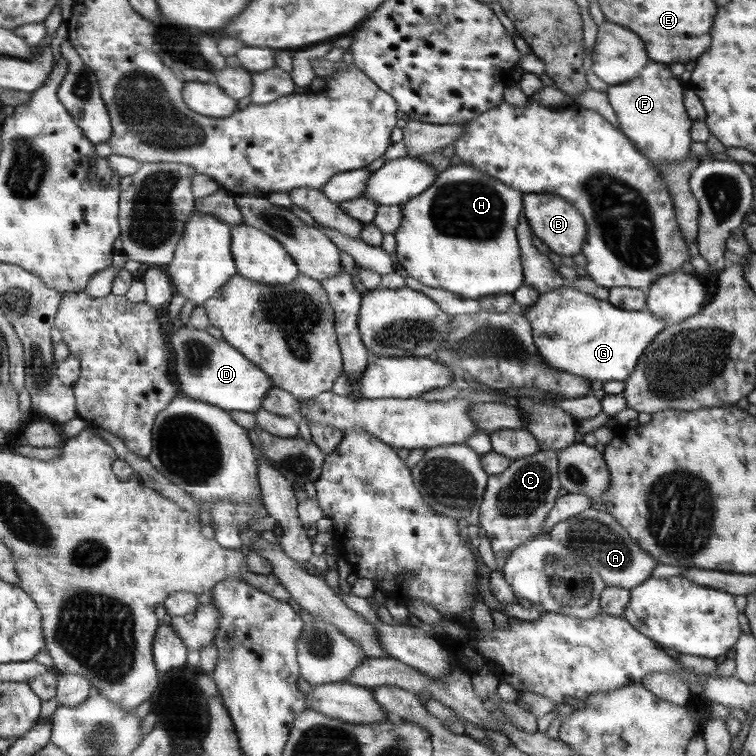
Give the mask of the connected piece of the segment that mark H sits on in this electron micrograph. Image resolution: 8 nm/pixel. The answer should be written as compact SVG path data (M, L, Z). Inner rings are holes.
M449 166L422 194L400 205L403 222L393 234L402 268L424 286L449 290L464 298L513 293L525 283L518 226L523 212L523 193L472 166Z

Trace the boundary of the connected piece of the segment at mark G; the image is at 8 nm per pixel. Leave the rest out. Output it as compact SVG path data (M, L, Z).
M565 284L540 293L534 306L520 311L531 321L535 347L551 368L579 376L588 382L625 381L639 364L643 352L656 335L666 327L650 310L620 309L611 301L603 301Z

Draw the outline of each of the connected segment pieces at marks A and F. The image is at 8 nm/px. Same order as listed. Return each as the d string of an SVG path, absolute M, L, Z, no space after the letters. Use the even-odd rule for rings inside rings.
M599 506L584 510L584 513L556 524L547 536L565 548L570 548L588 563L592 571L606 582L607 587L614 586L632 590L651 578L654 568L658 566L646 551L638 547L625 528Z
M649 64L640 76L623 85L609 86L606 94L609 104L617 114L619 128L644 156L656 165L656 169L672 163L682 163L688 158L692 140L690 128L694 121L682 104L682 84L672 78L672 70L664 64Z

